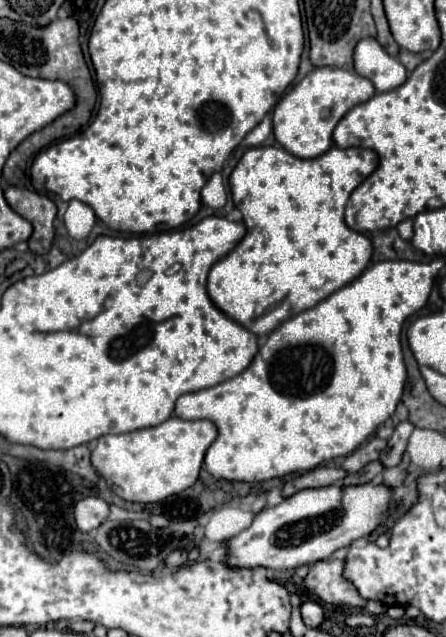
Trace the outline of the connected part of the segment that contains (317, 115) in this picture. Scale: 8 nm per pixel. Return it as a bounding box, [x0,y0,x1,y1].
[272,68,376,158]

